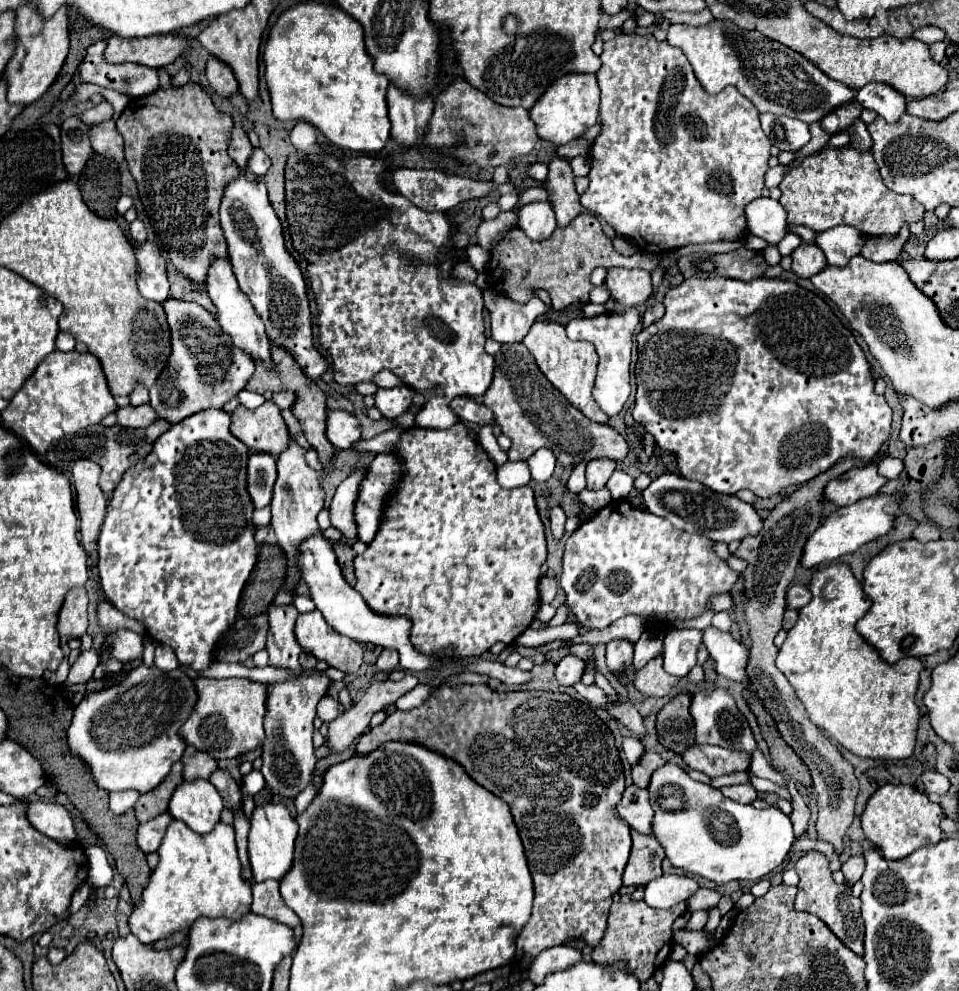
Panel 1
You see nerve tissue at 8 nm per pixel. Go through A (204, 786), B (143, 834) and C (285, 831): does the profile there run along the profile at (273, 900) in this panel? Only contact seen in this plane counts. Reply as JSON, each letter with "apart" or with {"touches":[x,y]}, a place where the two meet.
{"A":{"touches":[193,830]},"B":{"touches":[164,835]},"C":{"touches":[264,881]}}

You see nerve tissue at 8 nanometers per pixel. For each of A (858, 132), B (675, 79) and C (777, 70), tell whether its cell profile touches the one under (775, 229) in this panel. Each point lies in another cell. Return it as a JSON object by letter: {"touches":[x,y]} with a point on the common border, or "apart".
{"A":"apart","B":{"touches":[745,214]},"C":"apart"}

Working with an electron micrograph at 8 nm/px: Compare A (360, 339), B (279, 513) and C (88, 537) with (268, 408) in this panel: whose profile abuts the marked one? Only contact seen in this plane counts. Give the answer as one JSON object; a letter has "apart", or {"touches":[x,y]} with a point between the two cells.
{"A":"apart","B":{"touches":[284,449]},"C":"apart"}

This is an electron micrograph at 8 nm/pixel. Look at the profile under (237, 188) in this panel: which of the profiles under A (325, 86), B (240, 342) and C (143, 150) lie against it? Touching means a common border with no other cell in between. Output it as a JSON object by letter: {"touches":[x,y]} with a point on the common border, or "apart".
{"A":"apart","B":{"touches":[249,300]},"C":{"touches":[219,214]}}

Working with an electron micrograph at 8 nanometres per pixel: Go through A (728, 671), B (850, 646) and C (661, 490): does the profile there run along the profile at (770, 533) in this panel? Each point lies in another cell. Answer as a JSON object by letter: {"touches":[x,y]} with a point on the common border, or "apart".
{"A":{"touches":[746,666]},"B":{"touches":[801,702]},"C":{"touches":[757,532]}}

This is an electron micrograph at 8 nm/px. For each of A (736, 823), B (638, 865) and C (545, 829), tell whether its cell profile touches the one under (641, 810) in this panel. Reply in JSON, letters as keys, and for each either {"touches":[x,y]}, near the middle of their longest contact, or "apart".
{"A":{"touches":[652,810]},"B":{"touches":[640,833]},"C":{"touches":[619,814]}}

